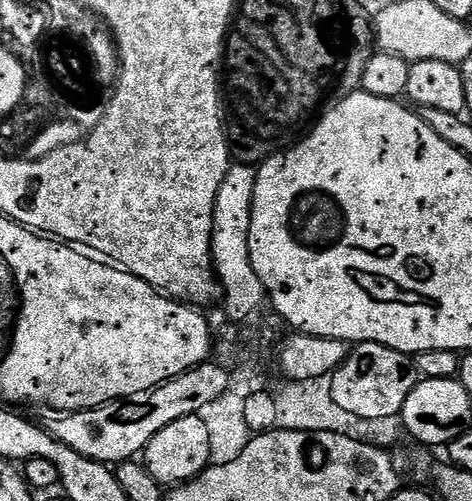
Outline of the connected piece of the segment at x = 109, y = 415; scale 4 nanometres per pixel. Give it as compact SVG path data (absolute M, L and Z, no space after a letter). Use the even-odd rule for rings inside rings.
M207 360L201 366L184 372L172 380L162 382L158 386L148 388L144 392L136 392L127 398L118 398L114 402L108 402L104 406L97 406L95 410L75 410L67 413L59 420L55 426L52 426L54 437L59 438L72 452L80 452L80 456L91 458L97 462L107 464L121 464L137 459L145 451L146 445L149 444L168 424L172 424L181 418L192 418L198 415L200 408L212 400L224 395L230 390L231 371L225 370L222 366L217 366L214 360Z

